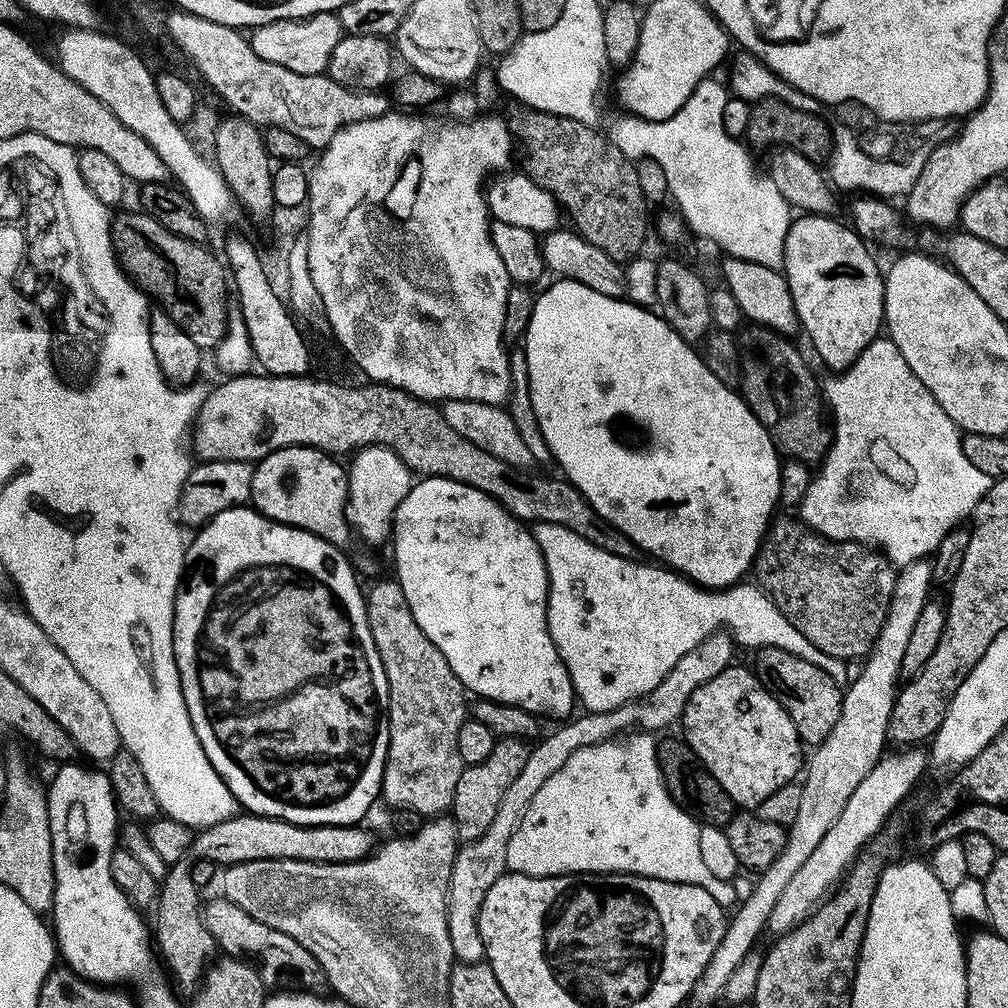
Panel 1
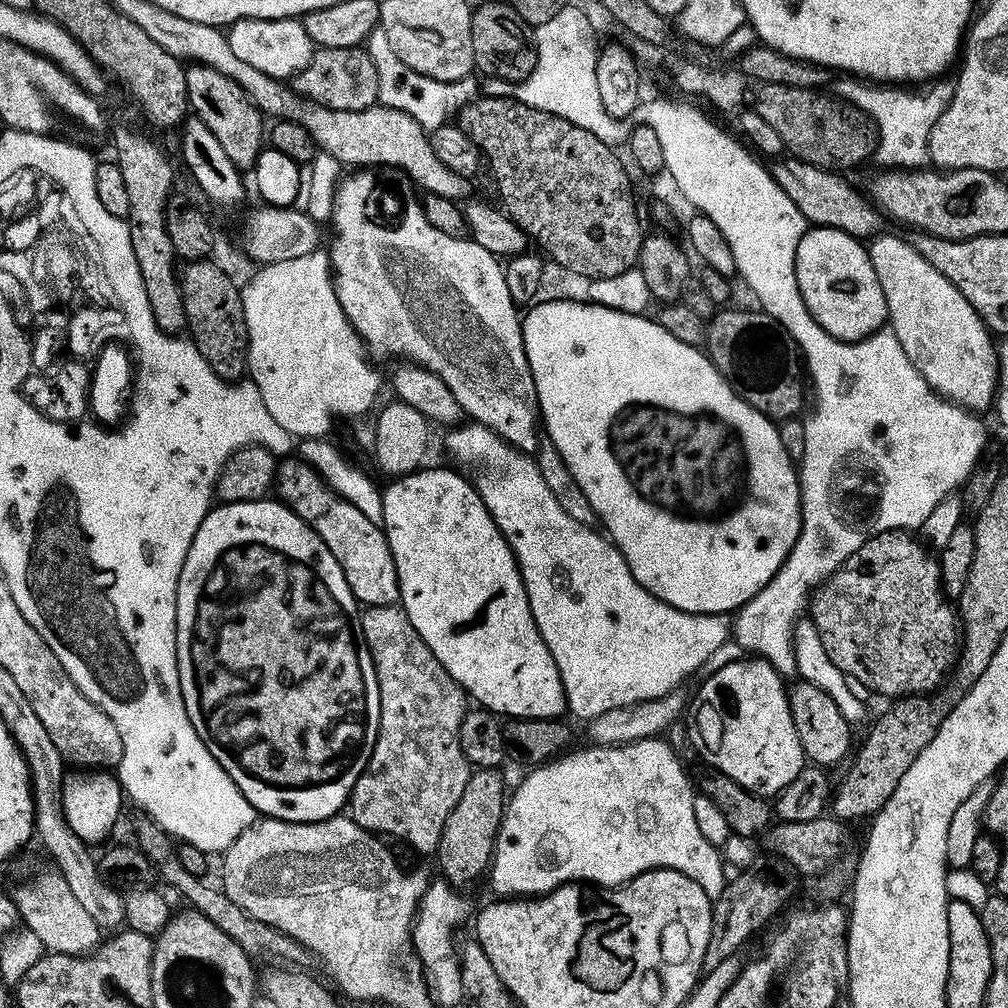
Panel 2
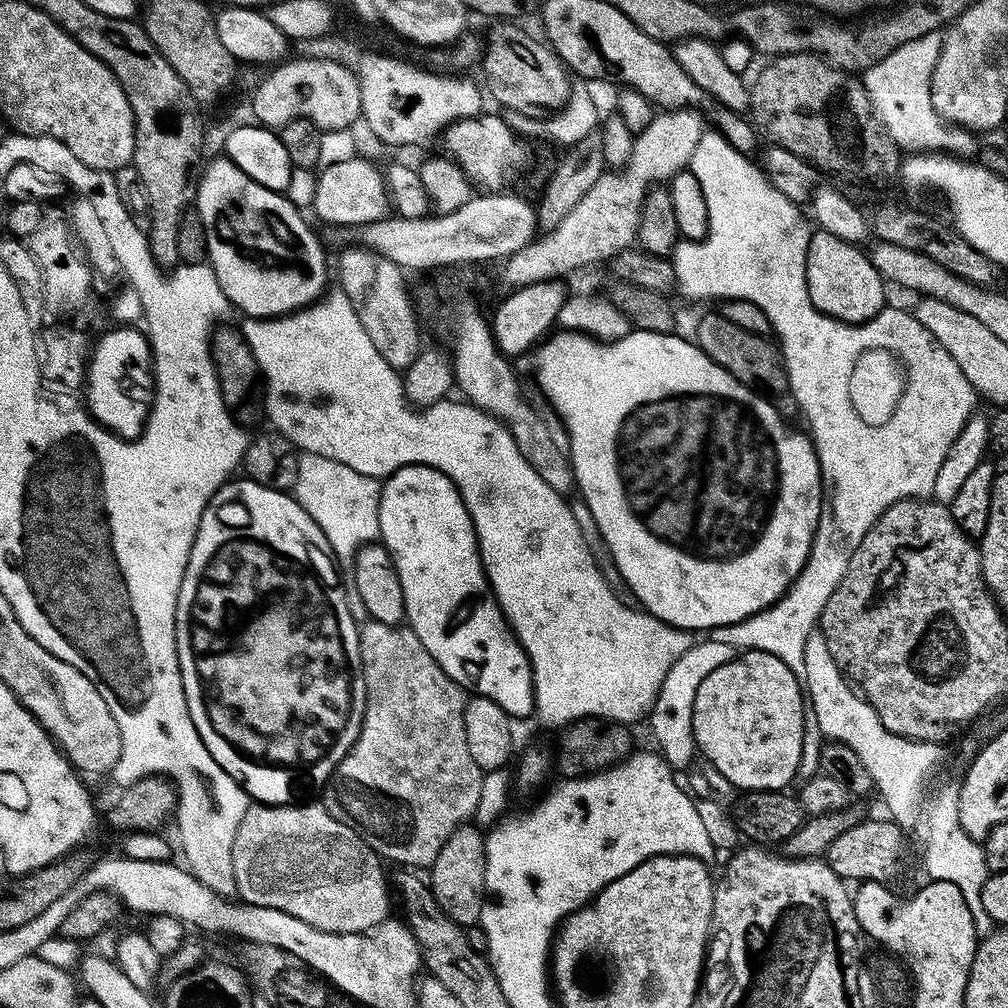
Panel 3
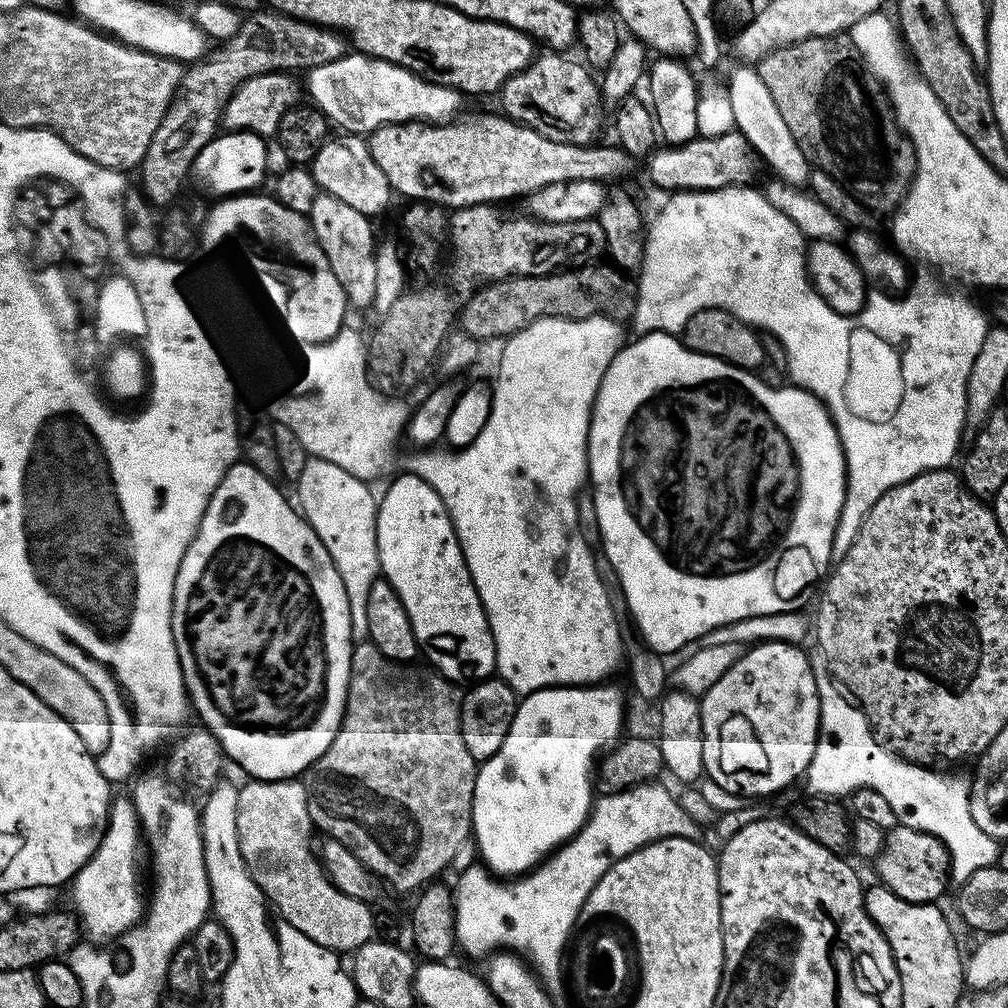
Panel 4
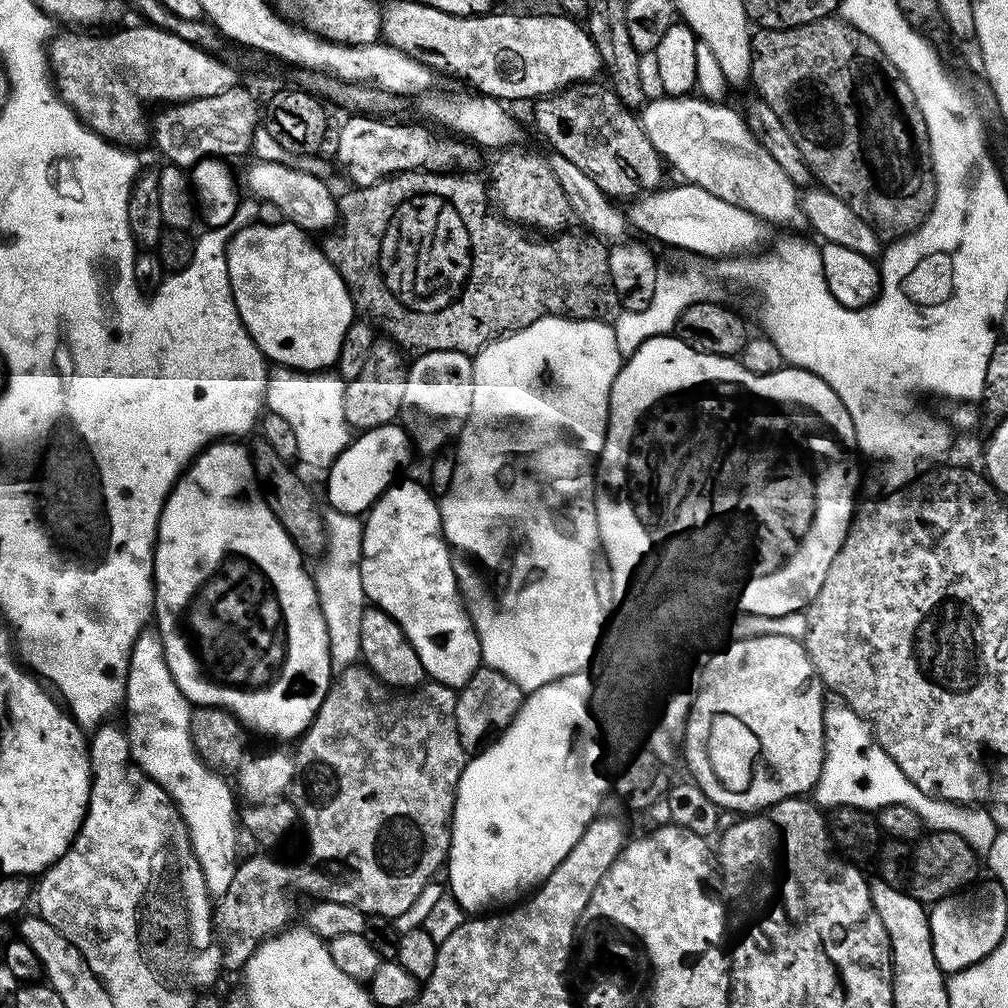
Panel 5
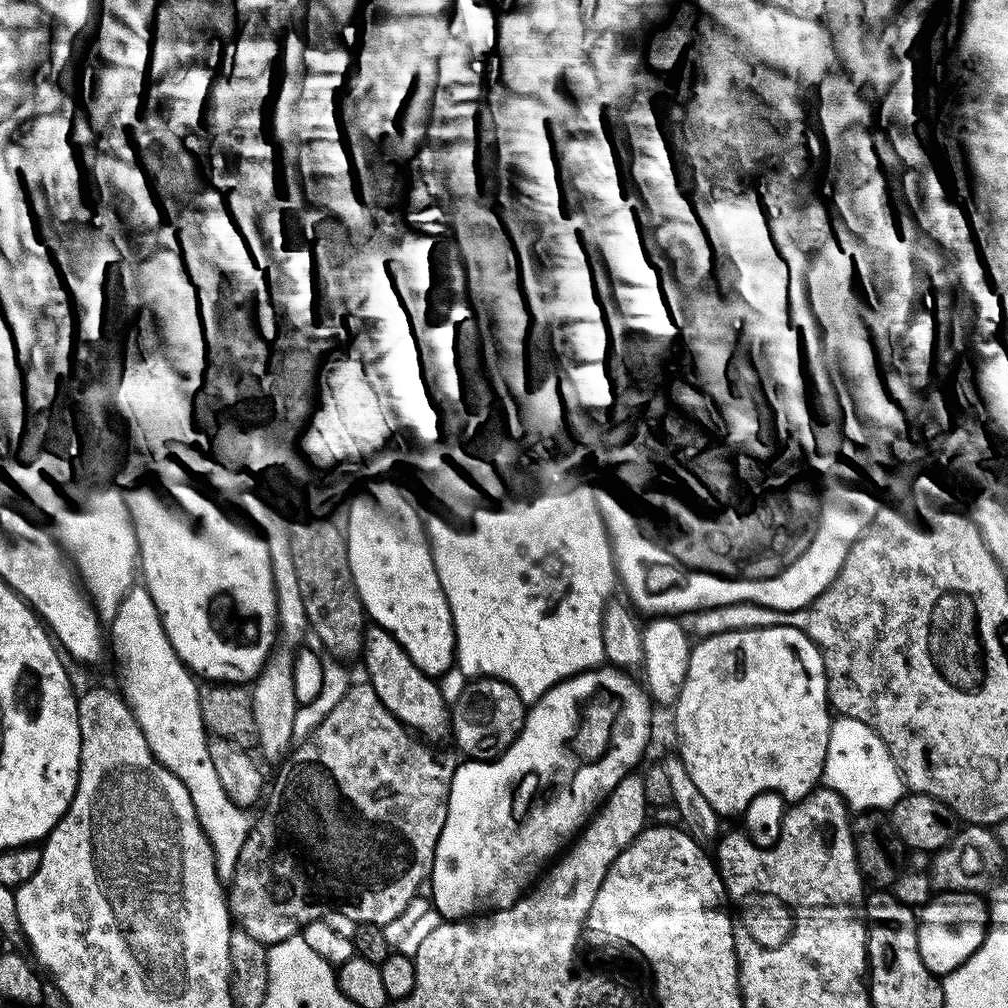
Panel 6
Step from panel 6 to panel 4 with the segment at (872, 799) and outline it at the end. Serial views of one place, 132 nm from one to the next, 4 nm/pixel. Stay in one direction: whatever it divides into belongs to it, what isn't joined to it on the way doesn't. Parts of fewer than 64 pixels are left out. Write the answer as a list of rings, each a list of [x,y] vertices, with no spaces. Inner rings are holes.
[[[816,650],[811,653],[810,659],[820,695],[820,736],[816,739],[816,753],[806,773],[807,791],[818,796],[840,798],[843,797],[843,792],[851,794],[858,788],[878,790],[878,794],[882,794],[882,798],[886,798],[886,802],[894,806],[894,814],[899,823],[934,834],[942,841],[948,851],[948,866],[953,881],[963,882],[980,867],[995,865],[1000,858],[1000,844],[990,834],[986,834],[986,830],[980,829],[978,822],[974,822],[970,814],[969,777],[955,776],[952,772],[936,772],[940,770],[932,766],[914,764],[911,760],[903,760],[902,757],[883,748],[872,735],[867,716],[849,697],[838,694],[824,655]]]

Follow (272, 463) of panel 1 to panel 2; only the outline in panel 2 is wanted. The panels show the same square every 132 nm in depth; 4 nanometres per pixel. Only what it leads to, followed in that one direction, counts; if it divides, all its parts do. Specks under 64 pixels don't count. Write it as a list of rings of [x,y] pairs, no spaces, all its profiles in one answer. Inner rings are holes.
[[[288,458],[276,469],[274,492],[283,503],[302,519],[311,522],[312,529],[326,542],[328,552],[342,566],[346,582],[352,587],[354,598],[364,606],[396,604],[400,599],[400,583],[396,563],[379,523],[366,518],[357,506],[339,496],[326,481],[300,458]]]

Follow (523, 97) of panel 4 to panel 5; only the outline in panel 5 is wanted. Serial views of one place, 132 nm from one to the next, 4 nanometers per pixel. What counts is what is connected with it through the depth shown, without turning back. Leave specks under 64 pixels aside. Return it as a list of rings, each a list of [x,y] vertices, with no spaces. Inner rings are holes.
[[[596,82],[574,84],[571,88],[561,88],[559,92],[539,97],[532,112],[537,130],[548,139],[552,152],[570,158],[570,162],[589,176],[605,196],[636,198],[655,192],[665,183],[662,157],[641,130],[639,119],[621,105],[611,87],[599,88],[598,85]]]

